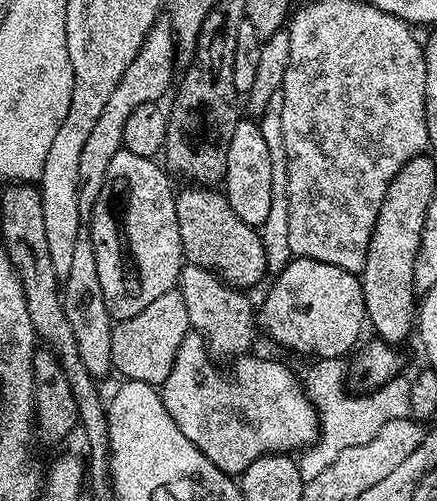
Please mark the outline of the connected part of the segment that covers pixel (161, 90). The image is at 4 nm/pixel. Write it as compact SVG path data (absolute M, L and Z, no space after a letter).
M159 19L148 31L136 59L128 63L128 71L124 71L116 91L108 95L108 103L104 103L104 111L100 111L100 119L96 119L96 127L92 127L92 132L84 143L84 151L80 155L80 187L78 188L82 222L89 222L90 216L93 215L96 199L100 199L100 187L104 183L104 175L108 175L108 163L112 163L112 155L116 155L122 148L124 122L128 120L128 115L132 115L132 111L136 111L140 103L161 102L162 96L166 92L167 94L171 92L172 82L175 80L174 65L176 66L174 33L165 20Z

